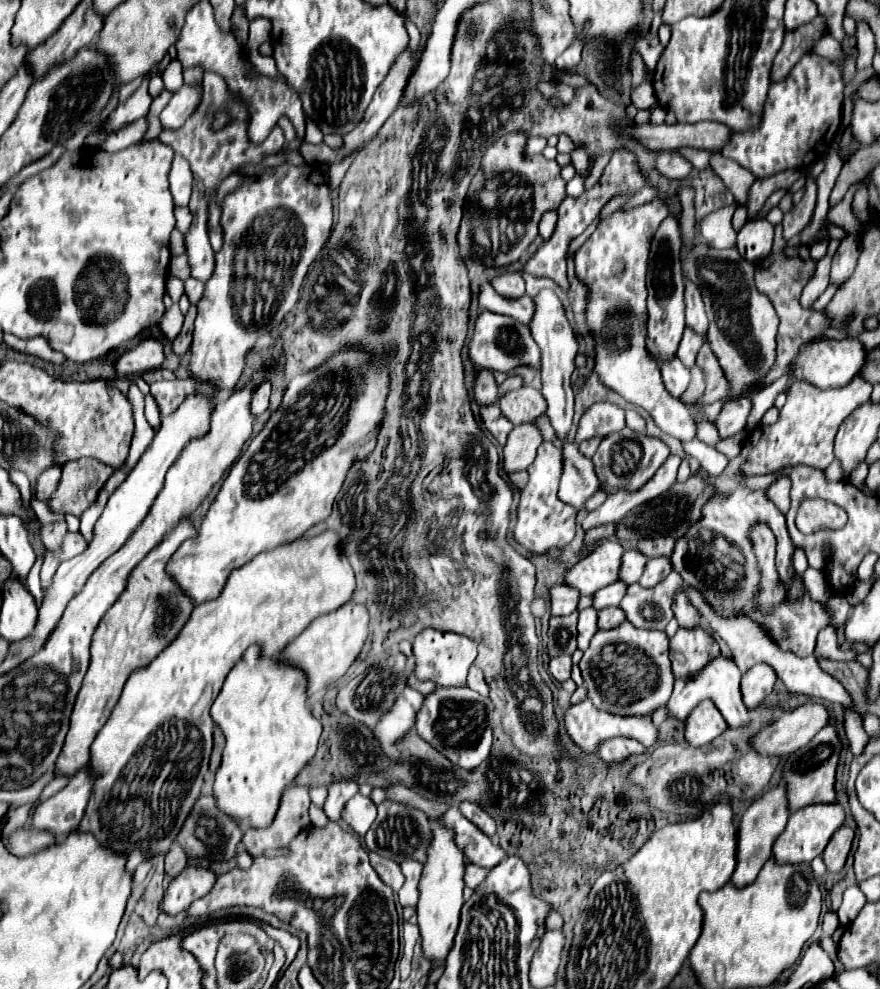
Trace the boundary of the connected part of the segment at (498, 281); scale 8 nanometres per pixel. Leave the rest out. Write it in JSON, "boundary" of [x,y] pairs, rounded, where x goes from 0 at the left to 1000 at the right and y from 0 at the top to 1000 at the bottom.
{"boundary":[[[574,275],[572,279],[558,283],[558,289],[569,299],[594,299],[597,297],[597,283],[590,275]]]}

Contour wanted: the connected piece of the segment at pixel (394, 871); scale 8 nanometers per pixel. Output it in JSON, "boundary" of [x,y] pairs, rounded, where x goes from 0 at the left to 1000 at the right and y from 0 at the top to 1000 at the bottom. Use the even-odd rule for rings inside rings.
{"boundary":[[[419,861],[419,868],[422,868],[422,876],[431,884],[431,888],[451,902],[460,892],[456,876],[451,872],[447,872],[447,870],[440,870],[440,868],[431,866],[428,861]]]}

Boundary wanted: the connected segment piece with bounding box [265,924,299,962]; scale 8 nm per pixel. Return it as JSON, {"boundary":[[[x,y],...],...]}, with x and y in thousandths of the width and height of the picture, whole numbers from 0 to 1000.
{"boundary":[[[301,934],[301,942],[303,942],[306,948],[310,948],[310,950],[315,950],[319,954],[319,959],[324,961],[324,967],[328,967],[328,973],[331,973],[335,969],[338,961],[340,961],[340,948],[328,944],[328,942],[324,942],[324,940],[310,938],[306,934]]]}

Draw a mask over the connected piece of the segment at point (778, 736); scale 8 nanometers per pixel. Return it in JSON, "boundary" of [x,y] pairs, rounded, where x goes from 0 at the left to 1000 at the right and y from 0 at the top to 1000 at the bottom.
{"boundary":[[[917,710],[901,720],[890,722],[874,734],[867,734],[851,750],[863,762],[892,764],[913,756],[942,728],[935,712]]]}

